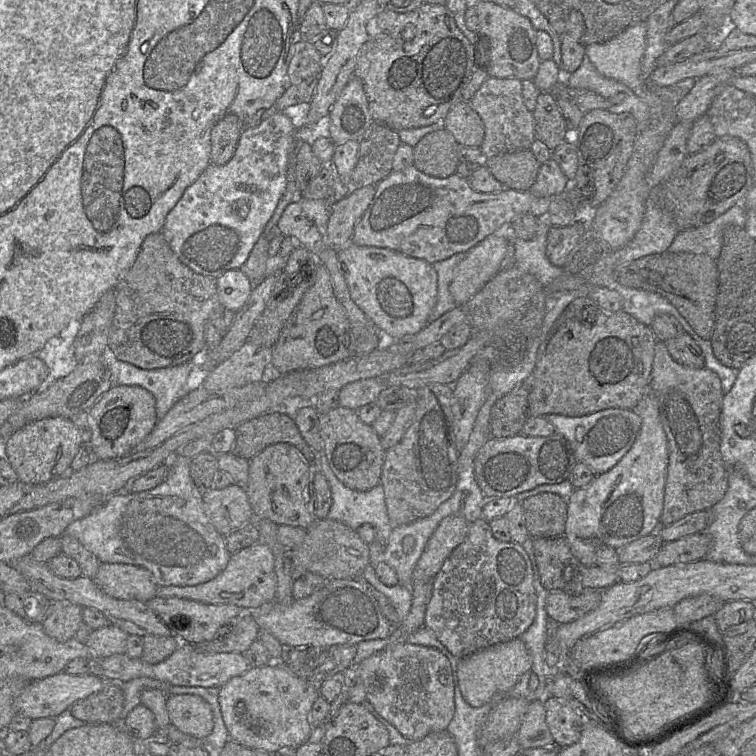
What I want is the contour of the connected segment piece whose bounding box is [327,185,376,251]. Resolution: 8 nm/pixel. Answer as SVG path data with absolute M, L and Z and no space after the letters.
M368 185L331 201L327 239L335 251L351 242L354 227L367 210L375 192L376 185Z

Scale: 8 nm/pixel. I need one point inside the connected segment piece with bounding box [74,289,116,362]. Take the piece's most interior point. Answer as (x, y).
(92, 338)

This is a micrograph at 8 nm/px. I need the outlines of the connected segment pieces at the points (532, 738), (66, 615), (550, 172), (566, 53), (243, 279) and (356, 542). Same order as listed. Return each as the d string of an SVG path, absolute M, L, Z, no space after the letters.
M542 700L531 701L517 733L522 750L554 745Z
M56 602L42 622L44 632L59 642L74 638L82 620L83 608L71 602Z
M552 158L540 164L536 181L529 192L537 197L554 197L566 191L571 182Z
M576 9L569 13L565 32L561 35L561 65L564 75L570 75L581 65L585 56L585 45L581 37L585 31L583 14Z
M241 269L226 271L216 279L222 306L233 312L240 310L249 299L254 285Z
M329 518L316 519L306 529L303 543L295 548L288 549L293 563L293 571L309 571L330 579L357 579L370 564L369 548L358 535L356 530L347 525Z

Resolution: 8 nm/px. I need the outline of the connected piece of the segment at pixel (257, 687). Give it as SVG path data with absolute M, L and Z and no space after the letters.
M279 661L261 667L250 667L245 673L230 679L219 688L220 710L230 741L269 754L274 754L284 747L298 748L308 740L312 732L310 712L313 703L320 696L318 685L299 677Z

